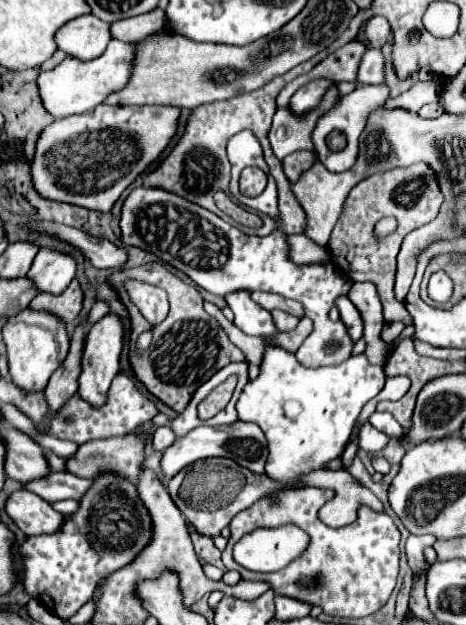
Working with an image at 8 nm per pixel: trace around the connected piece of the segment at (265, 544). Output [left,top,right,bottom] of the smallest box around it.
[235,526,307,572]

